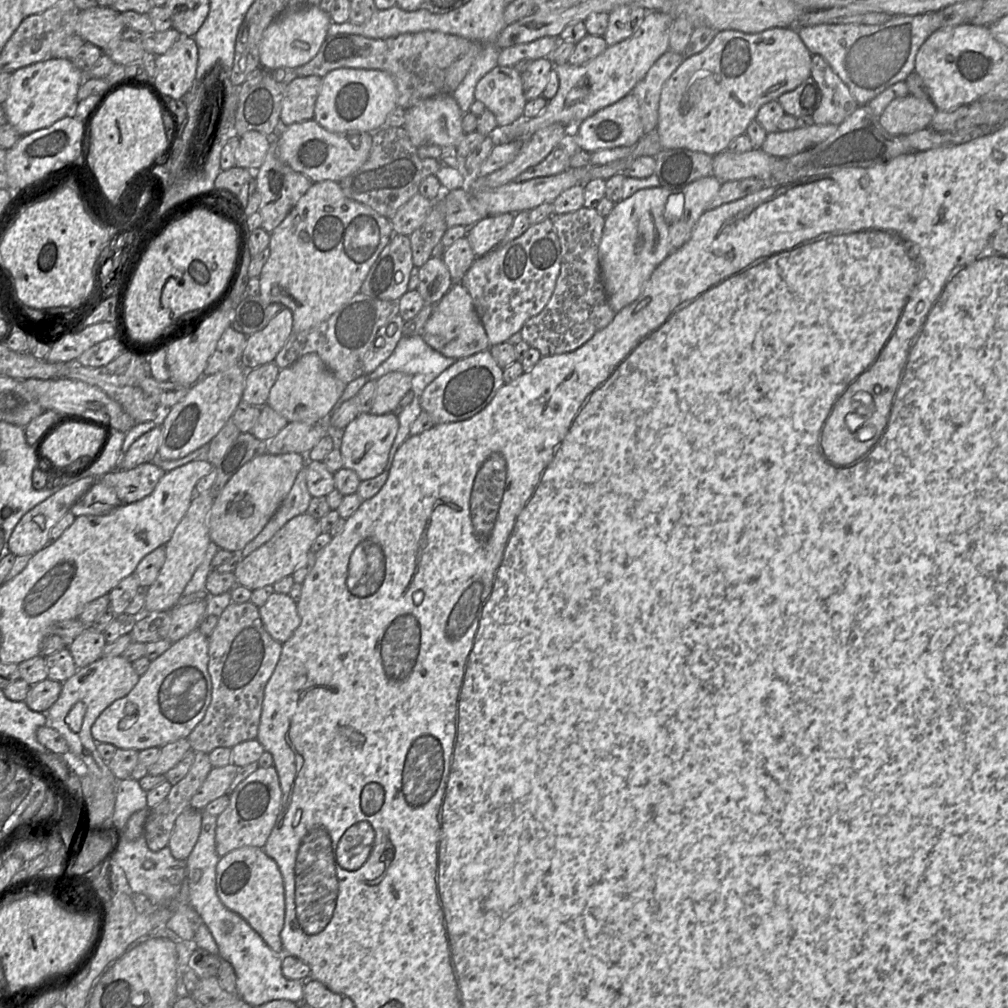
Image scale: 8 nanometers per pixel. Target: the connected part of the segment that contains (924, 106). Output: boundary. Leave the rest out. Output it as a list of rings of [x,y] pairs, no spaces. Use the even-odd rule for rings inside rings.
[[[908,94],[893,99],[879,116],[879,123],[891,135],[908,135],[929,128],[936,111],[931,100]]]

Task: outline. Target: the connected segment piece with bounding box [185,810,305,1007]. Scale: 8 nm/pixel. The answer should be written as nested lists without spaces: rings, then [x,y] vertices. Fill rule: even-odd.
[[[202,810],[199,838],[186,861],[189,903],[210,930],[219,956],[228,961],[236,974],[237,995],[252,1007],[273,1000],[303,1003],[305,981],[289,980],[282,973],[282,956],[274,953],[261,936],[238,914],[229,910],[216,891],[216,866],[220,856],[216,851],[215,833],[217,817]]]

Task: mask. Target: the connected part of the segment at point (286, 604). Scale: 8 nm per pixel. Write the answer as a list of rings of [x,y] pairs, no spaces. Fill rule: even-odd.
[[[273,592],[265,604],[259,607],[259,613],[266,631],[274,640],[281,644],[292,636],[301,622],[297,611],[297,603],[295,603],[288,594]]]

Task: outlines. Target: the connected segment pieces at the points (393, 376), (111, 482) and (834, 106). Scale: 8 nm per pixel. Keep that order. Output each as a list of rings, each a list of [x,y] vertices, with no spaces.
[[[389,372],[376,380],[376,390],[370,413],[382,415],[395,413],[403,396],[411,390],[411,376],[399,372]]]
[[[147,462],[129,470],[115,469],[96,480],[113,488],[121,504],[129,504],[151,494],[165,473],[162,468]]]
[[[812,55],[811,78],[822,94],[820,106],[811,116],[814,124],[838,126],[859,107],[847,85],[819,55]]]

